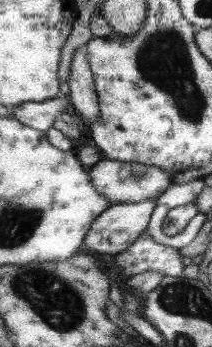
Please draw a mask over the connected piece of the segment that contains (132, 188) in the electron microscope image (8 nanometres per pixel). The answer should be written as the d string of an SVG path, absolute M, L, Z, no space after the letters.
M100 158L99 161L90 166L90 185L93 186L94 190L97 190L98 194L102 194L102 197L106 198L110 205L136 204L148 199L156 201L170 184L167 172L164 169L154 165L138 163L129 163L130 174L124 180L120 180L118 178L120 166L122 166L122 161L104 158Z

